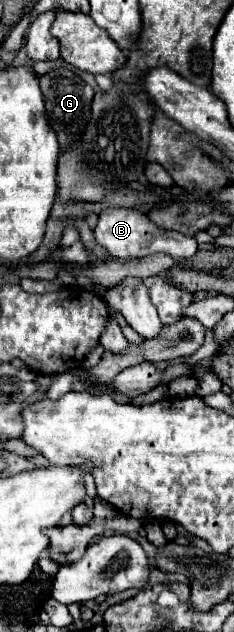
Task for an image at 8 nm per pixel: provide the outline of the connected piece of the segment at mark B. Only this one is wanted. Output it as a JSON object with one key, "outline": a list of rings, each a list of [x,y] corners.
{"outline":[[[120,206],[104,208],[98,216],[98,224],[94,228],[94,238],[112,258],[126,260],[126,258],[142,258],[142,256],[154,254],[154,252],[164,252],[174,258],[178,268],[194,270],[190,266],[190,260],[196,256],[196,250],[198,250],[196,240],[182,232],[158,228],[144,212],[140,212],[136,208],[120,208]]]}

